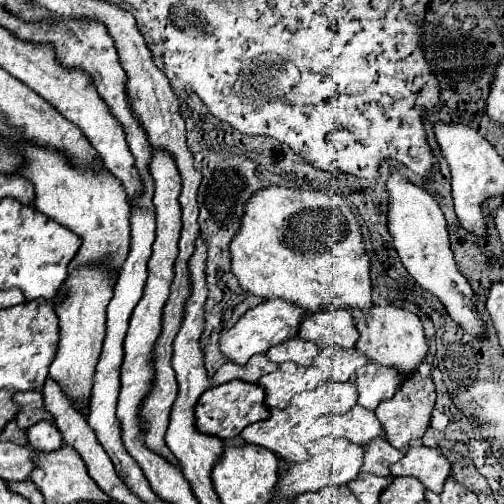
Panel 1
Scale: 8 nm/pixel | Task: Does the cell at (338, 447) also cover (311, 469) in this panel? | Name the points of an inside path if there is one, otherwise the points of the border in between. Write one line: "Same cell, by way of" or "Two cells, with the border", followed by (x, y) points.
Same cell, by way of (338, 448)

